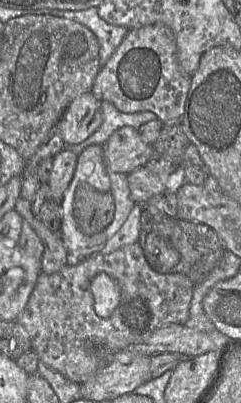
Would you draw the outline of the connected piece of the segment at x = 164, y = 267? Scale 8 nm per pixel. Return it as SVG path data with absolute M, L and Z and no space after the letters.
M143 206L140 215L139 244L155 271L184 274L194 286L204 281L217 267L225 250L216 232L208 225L168 216L146 206Z

